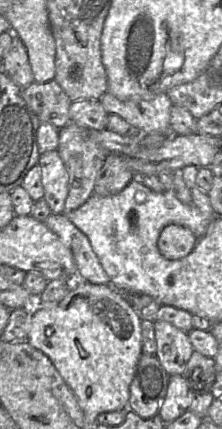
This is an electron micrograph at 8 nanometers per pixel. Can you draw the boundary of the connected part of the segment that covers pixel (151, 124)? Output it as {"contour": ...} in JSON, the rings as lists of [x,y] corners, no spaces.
{"contour":[[[105,92],[100,103],[108,114],[120,116],[142,134],[170,132],[170,109],[173,104],[165,93],[150,100],[120,100]]]}

